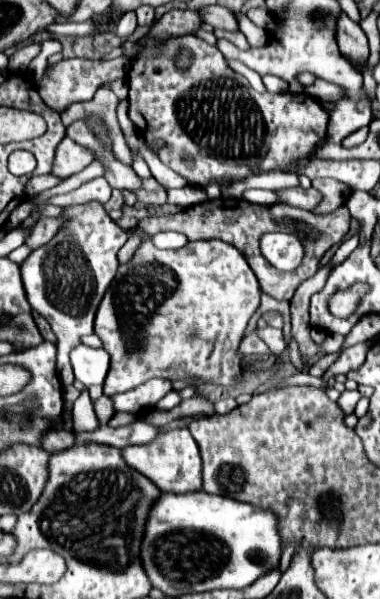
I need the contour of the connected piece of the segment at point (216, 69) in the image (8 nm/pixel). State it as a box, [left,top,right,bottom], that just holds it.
[128,34,328,186]

